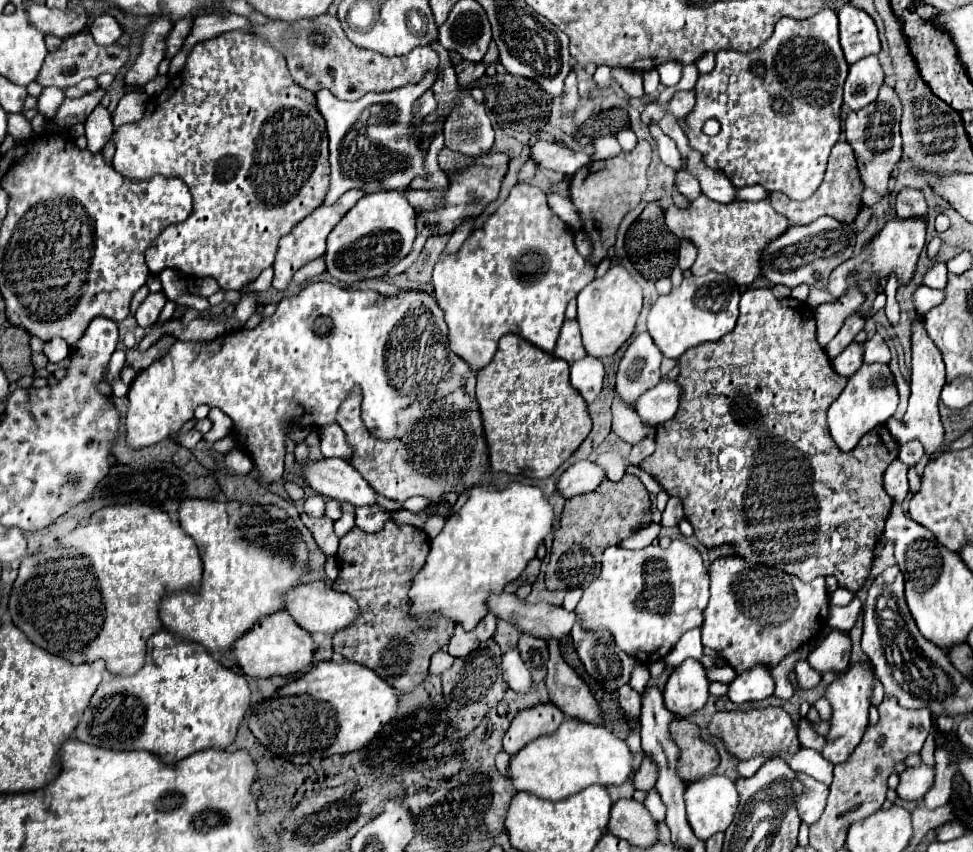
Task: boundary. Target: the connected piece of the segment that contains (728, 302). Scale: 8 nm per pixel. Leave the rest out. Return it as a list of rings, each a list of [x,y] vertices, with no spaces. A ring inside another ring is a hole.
[[[708,272],[706,276],[690,276],[670,294],[660,296],[648,314],[648,332],[656,340],[656,346],[666,358],[678,360],[688,348],[702,342],[716,342],[734,330],[738,318],[738,284],[718,272]]]

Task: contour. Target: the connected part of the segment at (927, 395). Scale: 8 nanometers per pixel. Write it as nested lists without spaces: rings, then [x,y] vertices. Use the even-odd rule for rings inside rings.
[[[916,314],[916,318],[912,320],[912,380],[910,380],[912,394],[910,394],[908,410],[900,422],[896,418],[888,420],[888,428],[896,438],[896,442],[904,444],[910,440],[920,440],[924,444],[926,454],[934,454],[942,448],[944,428],[938,416],[938,400],[944,382],[946,382],[946,372],[944,372],[940,350],[936,348],[936,344],[932,344],[932,340],[928,340],[928,334],[924,332],[924,316]]]

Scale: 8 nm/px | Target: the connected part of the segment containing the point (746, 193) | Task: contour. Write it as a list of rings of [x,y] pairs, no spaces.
[[[746,186],[746,188],[738,188],[736,198],[738,198],[738,200],[752,200],[752,202],[758,202],[758,200],[768,198],[768,190],[764,190],[762,186]]]

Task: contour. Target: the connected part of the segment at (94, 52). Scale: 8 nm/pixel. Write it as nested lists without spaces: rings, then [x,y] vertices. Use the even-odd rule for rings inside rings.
[[[82,30],[74,36],[64,38],[62,46],[56,52],[48,52],[40,74],[36,76],[36,82],[40,86],[58,86],[58,88],[68,88],[78,84],[80,80],[92,76],[100,76],[102,72],[110,72],[112,76],[116,76],[120,72],[120,68],[128,62],[130,58],[130,50],[126,46],[120,44],[110,44],[110,46],[98,46],[92,40],[92,34],[88,30]]]

